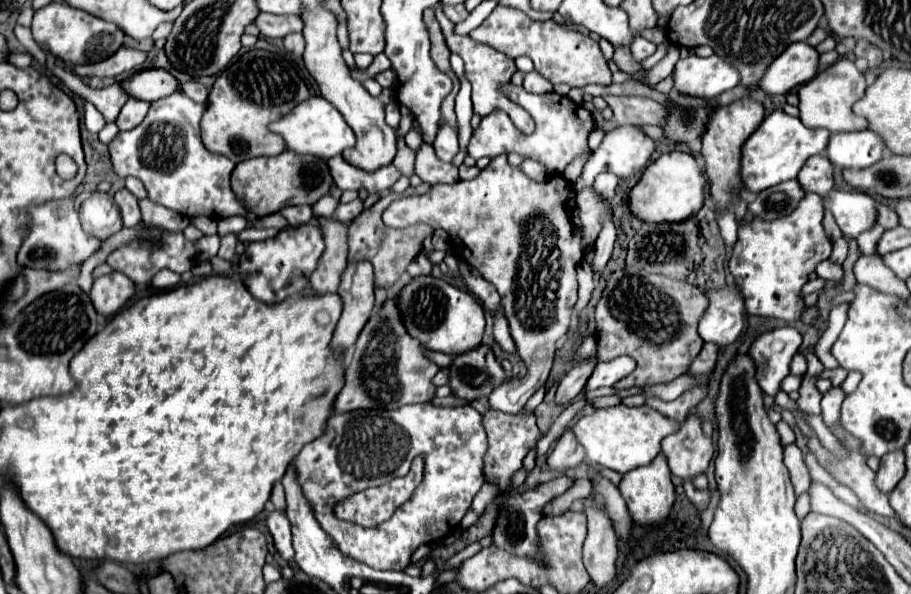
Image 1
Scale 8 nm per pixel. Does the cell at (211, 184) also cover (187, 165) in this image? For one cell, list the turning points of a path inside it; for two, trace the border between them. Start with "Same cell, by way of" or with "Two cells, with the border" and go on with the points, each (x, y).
Same cell, by way of (198, 178)

